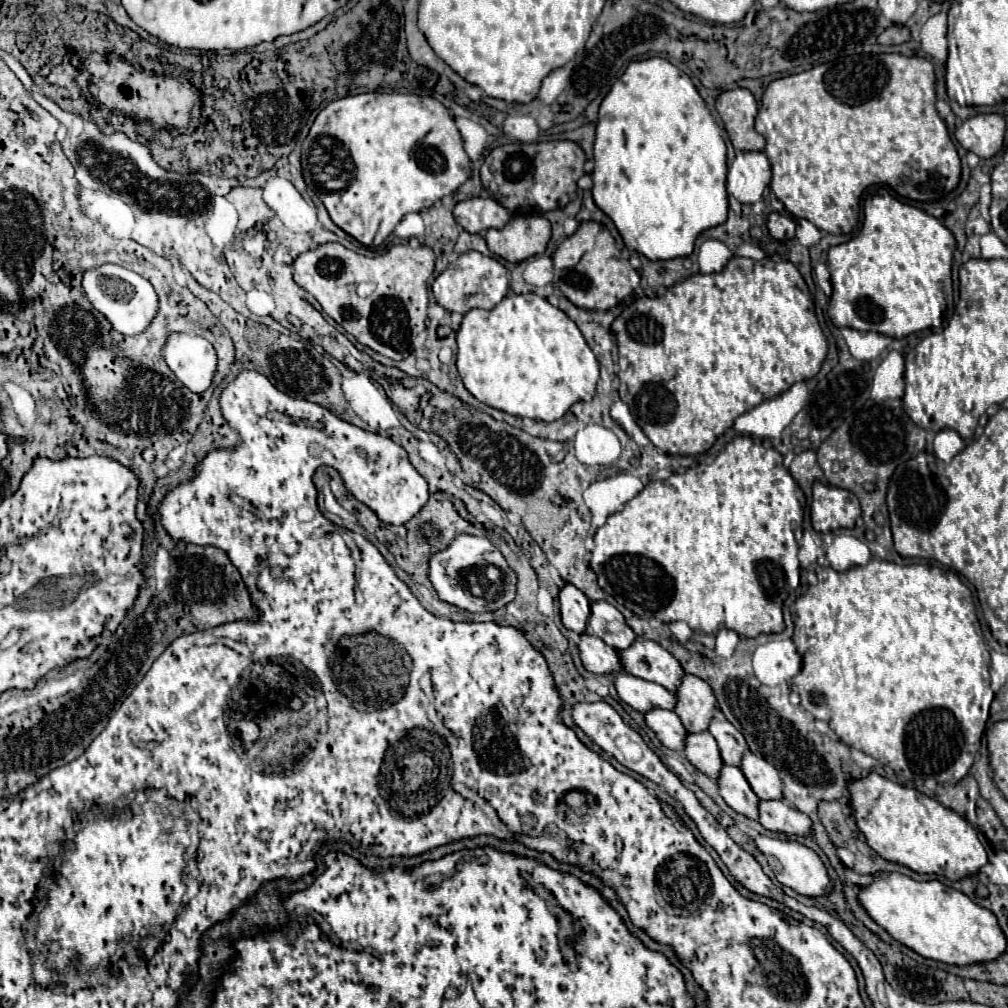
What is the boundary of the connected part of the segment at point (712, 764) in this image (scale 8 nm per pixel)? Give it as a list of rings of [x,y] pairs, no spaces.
[[[703,730],[699,734],[687,734],[683,754],[703,774],[707,774],[711,778],[719,776],[723,760],[719,758],[719,746],[717,746],[715,738],[711,738],[711,734],[707,734],[707,730]]]

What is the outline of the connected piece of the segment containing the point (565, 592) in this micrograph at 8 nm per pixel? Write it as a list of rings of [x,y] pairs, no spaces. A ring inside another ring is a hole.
[[[565,582],[563,588],[559,590],[559,612],[561,612],[563,626],[567,630],[581,634],[585,632],[585,624],[591,612],[591,602],[581,590]]]

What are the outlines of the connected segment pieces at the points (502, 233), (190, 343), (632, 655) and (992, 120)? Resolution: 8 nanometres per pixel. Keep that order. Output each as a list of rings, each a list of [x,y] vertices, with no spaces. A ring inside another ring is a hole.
[[[513,216],[501,230],[487,230],[487,248],[507,262],[543,254],[551,240],[551,224],[543,216]]]
[[[171,332],[163,346],[163,360],[171,372],[191,390],[205,392],[217,370],[215,348],[197,334]]]
[[[641,636],[627,650],[619,650],[619,660],[625,672],[657,682],[669,692],[675,692],[685,674],[681,664],[661,644]]]
[[[979,114],[957,126],[959,144],[979,158],[993,158],[1003,148],[1005,120],[999,114]]]

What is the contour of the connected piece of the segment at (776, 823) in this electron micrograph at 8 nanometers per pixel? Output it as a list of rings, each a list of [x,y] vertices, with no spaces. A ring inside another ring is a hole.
[[[759,800],[759,822],[771,832],[783,832],[793,836],[809,836],[811,820],[805,814],[799,814],[785,800]]]

